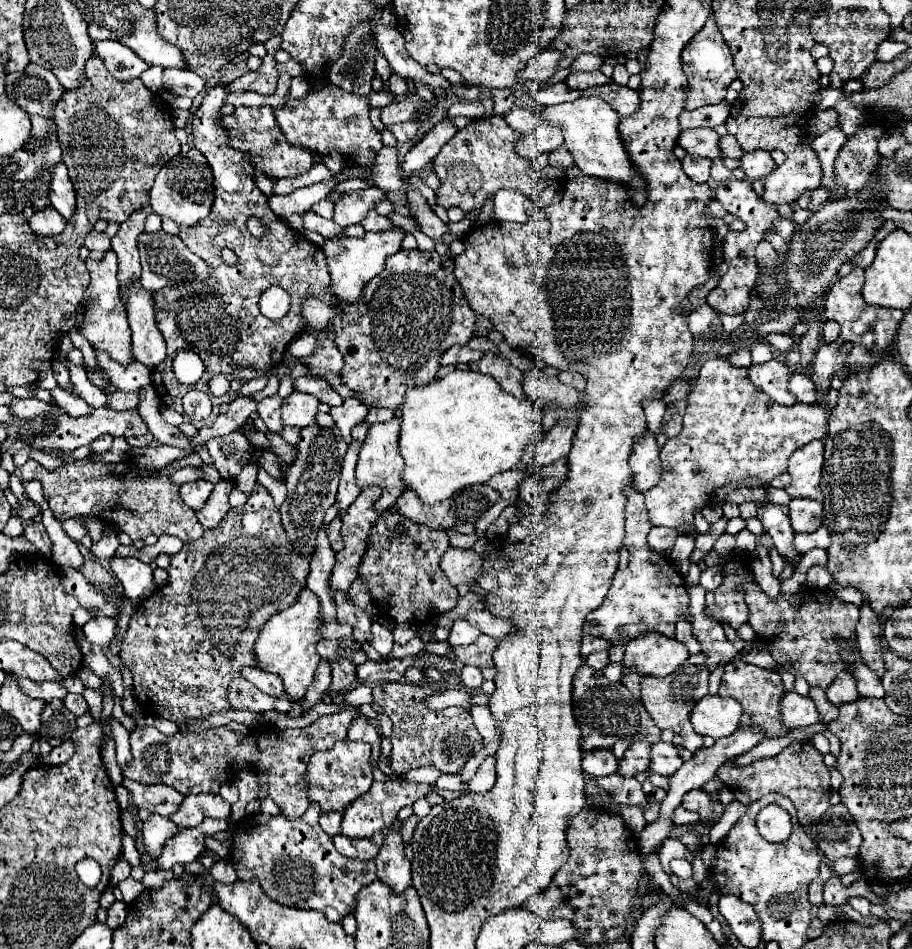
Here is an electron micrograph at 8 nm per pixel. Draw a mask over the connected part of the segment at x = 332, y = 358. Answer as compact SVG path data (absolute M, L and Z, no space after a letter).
M320 333L318 335L322 345L318 349L318 353L314 357L308 357L308 359L302 359L306 365L314 367L314 369L328 369L328 371L336 371L340 373L342 367L344 367L344 357L340 355L340 351L336 347L332 347L330 341L324 339L324 335Z

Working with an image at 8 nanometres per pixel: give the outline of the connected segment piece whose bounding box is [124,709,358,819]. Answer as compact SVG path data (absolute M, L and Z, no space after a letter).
M342 709L334 715L324 715L316 723L306 729L272 729L270 727L270 745L260 747L256 733L240 733L224 727L212 727L202 733L176 733L164 735L154 727L134 729L130 733L132 747L132 763L124 771L126 779L152 785L162 783L170 785L182 795L198 795L212 793L218 795L220 787L232 781L240 771L256 771L258 775L266 775L268 793L280 807L286 817L300 817L310 801L308 801L308 773L306 765L314 751L330 749L336 741L346 739L346 731L350 721L356 717L358 709Z

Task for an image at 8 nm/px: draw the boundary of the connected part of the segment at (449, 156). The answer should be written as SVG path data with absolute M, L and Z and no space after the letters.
M492 115L468 123L436 155L434 171L440 179L436 201L444 209L460 207L464 213L472 213L482 209L488 201L492 201L498 189L514 189L524 193L536 205L540 205L540 193L546 189L546 185L542 183L546 181L536 177L536 169L532 167L530 159L524 159L516 153L516 143L520 139L522 135L508 127L504 117Z

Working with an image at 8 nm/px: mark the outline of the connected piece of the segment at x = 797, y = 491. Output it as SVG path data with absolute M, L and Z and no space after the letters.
M812 441L800 447L788 461L788 473L792 475L792 483L786 487L786 493L794 497L808 497L822 501L820 489L820 473L824 463L824 443Z

